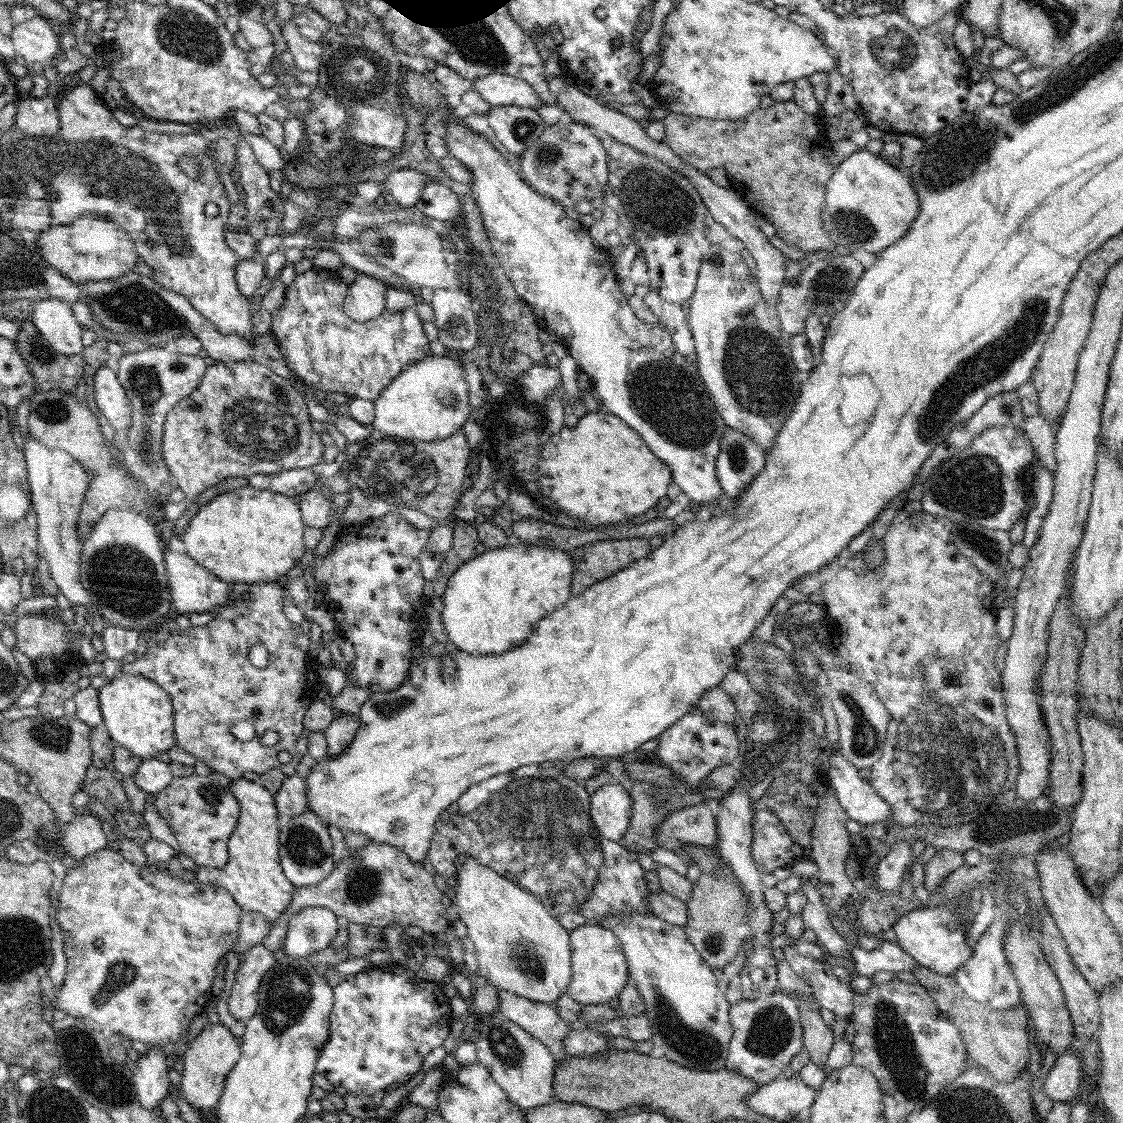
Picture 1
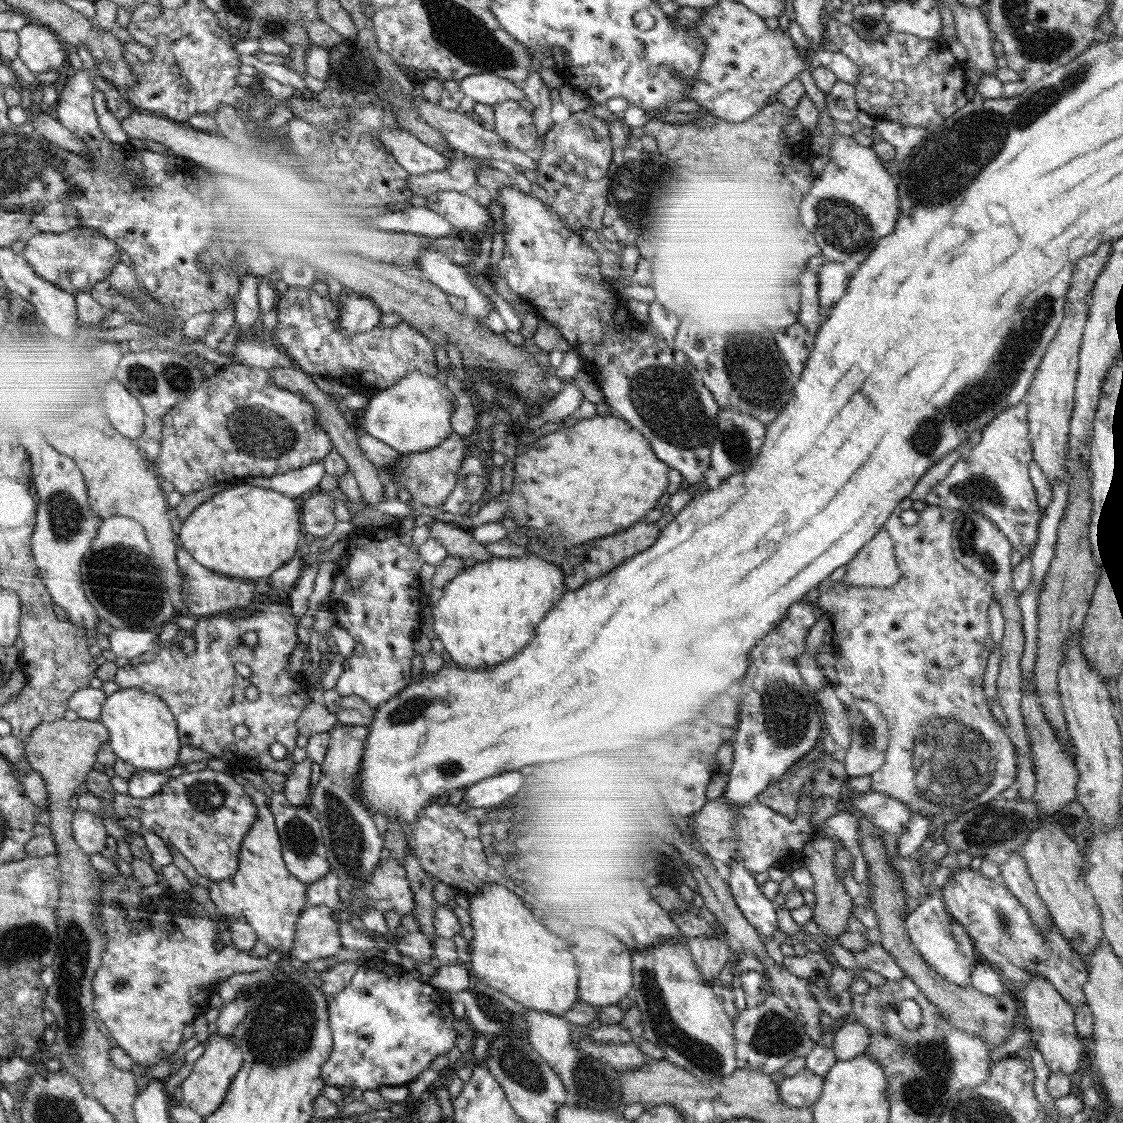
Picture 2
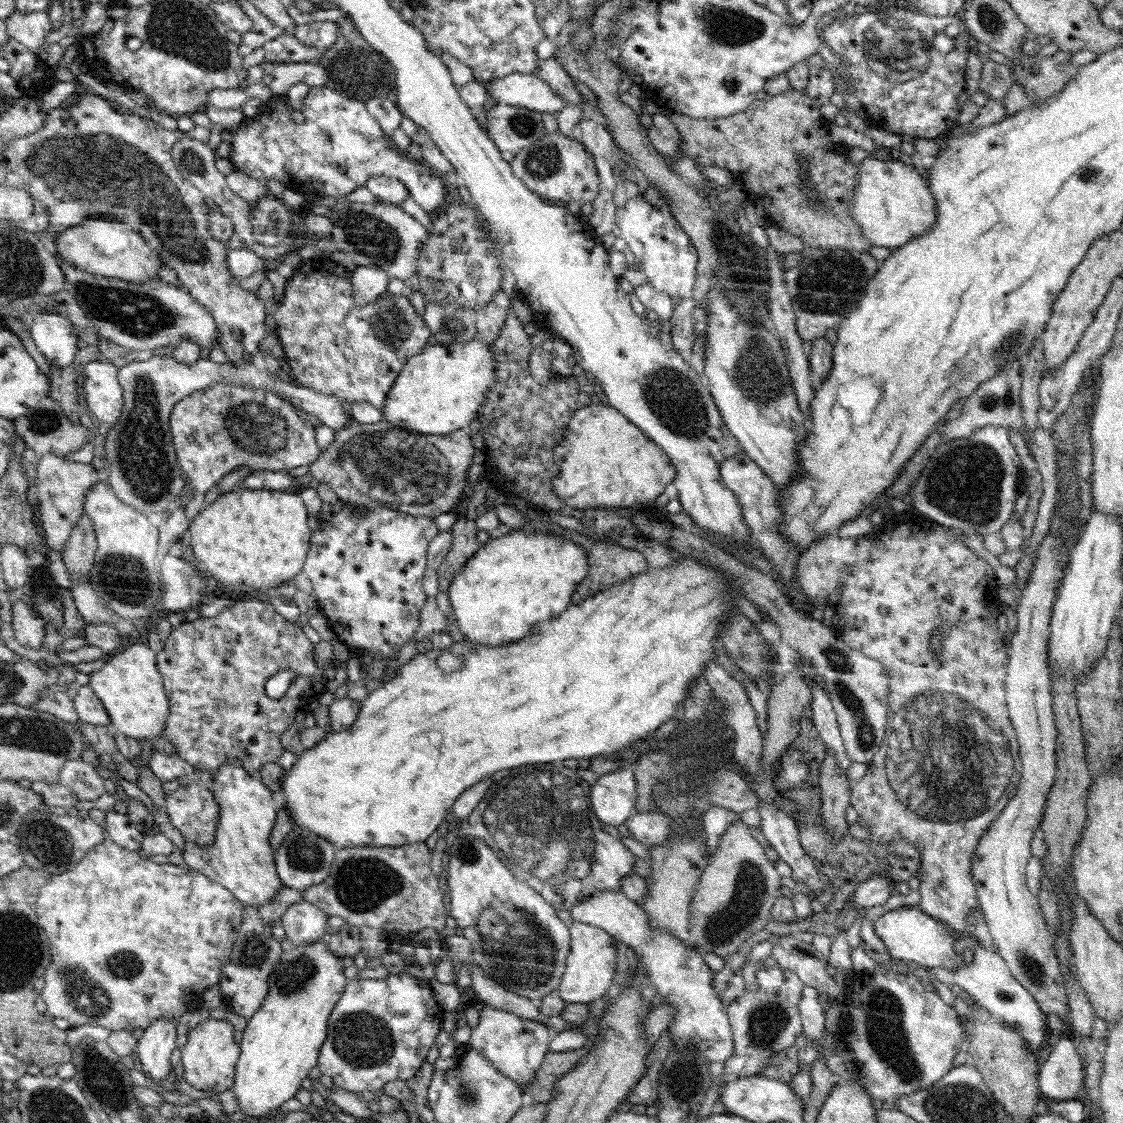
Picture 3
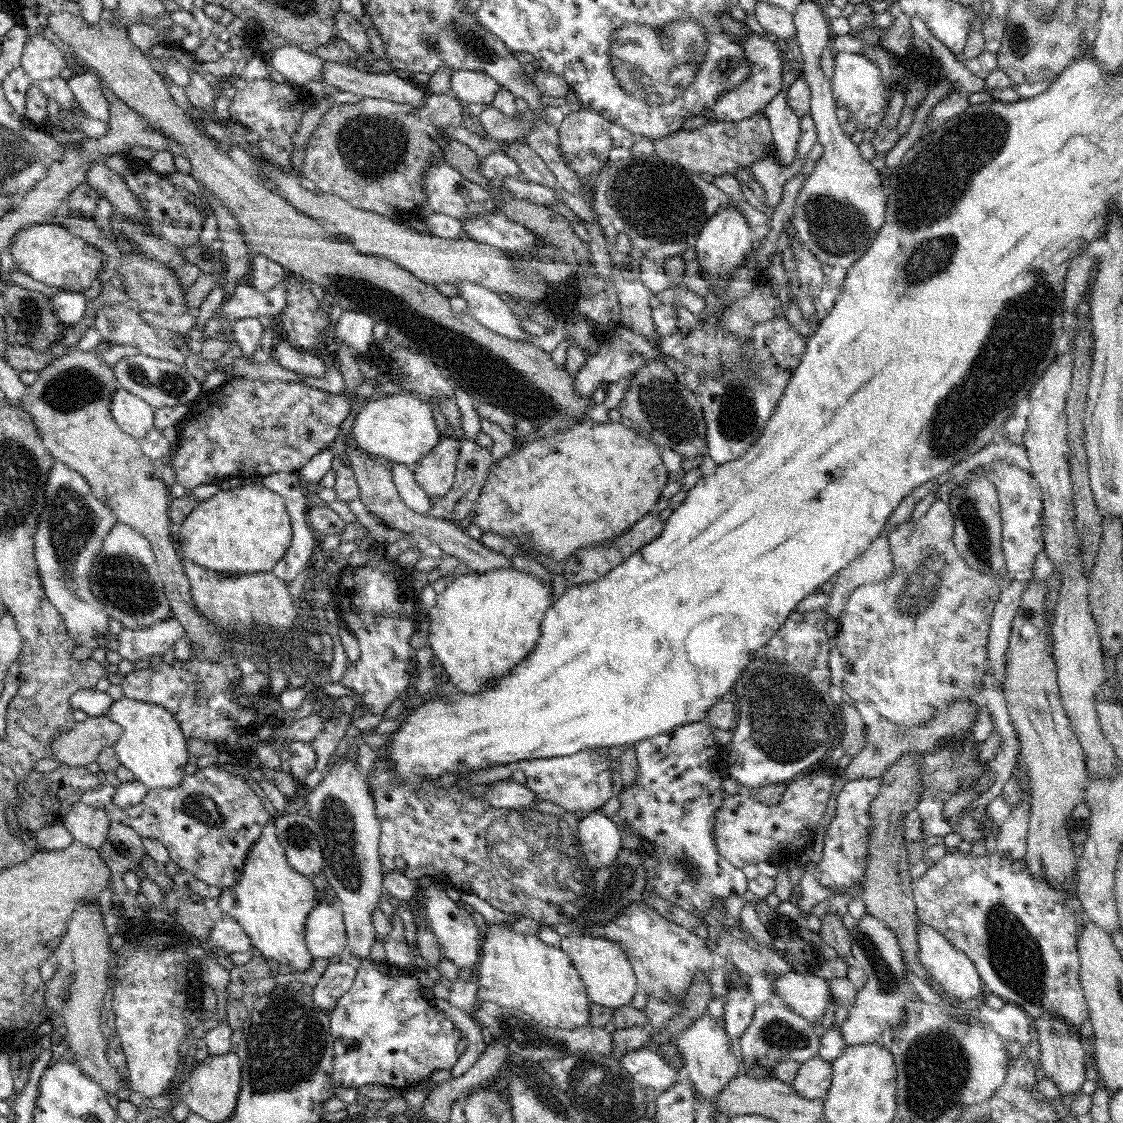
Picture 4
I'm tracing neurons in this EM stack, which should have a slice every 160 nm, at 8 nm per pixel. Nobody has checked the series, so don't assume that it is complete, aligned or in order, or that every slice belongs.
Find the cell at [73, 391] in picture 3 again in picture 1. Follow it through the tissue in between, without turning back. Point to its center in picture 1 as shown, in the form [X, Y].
[53, 371]

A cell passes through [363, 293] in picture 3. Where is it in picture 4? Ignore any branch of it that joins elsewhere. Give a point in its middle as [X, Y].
[356, 330]

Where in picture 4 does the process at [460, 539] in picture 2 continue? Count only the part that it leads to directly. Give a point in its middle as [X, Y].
[378, 492]

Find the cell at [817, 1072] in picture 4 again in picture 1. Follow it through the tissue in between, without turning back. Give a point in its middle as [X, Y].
[786, 1098]

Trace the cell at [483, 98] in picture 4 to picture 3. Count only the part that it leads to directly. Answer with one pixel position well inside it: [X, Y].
[530, 92]

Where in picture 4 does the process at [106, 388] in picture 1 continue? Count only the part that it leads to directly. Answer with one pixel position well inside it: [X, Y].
[135, 417]

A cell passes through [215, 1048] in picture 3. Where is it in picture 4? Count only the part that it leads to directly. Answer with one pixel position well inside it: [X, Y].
[212, 1091]

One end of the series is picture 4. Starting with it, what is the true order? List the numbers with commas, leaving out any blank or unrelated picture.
4, 2, 1, 3

